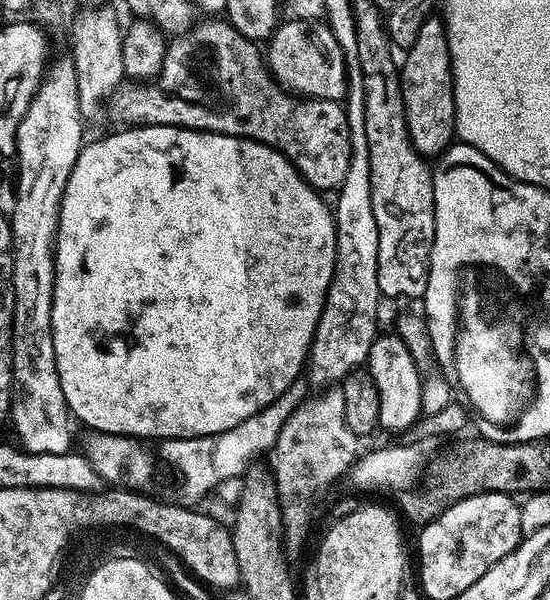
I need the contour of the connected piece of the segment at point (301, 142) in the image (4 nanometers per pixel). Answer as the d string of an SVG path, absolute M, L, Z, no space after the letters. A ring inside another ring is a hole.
M211 16L208 17L211 18L208 20L208 22L202 22L202 20L196 21L193 26L189 30L187 30L186 33L182 34L176 34L174 37L168 41L167 44L167 51L165 52L165 60L163 61L163 71L160 72L157 81L155 80L127 80L122 83L122 85L116 87L114 94L110 97L109 99L109 114L111 112L112 116L115 118L120 118L121 121L120 123L123 124L134 124L136 126L183 126L187 130L207 130L210 132L210 134L228 134L229 136L233 136L234 138L250 138L251 141L253 142L263 142L266 144L266 146L271 146L273 147L277 152L281 152L286 156L286 158L295 165L295 171L300 174L300 176L305 179L309 183L309 185L314 186L316 190L320 192L328 192L327 190L331 190L331 192L338 191L339 187L341 186L342 182L345 180L346 176L346 170L350 166L350 156L351 156L351 139L348 137L348 131L347 131L347 118L346 118L346 112L344 110L344 107L340 105L339 102L330 102L329 100L325 100L324 98L304 98L302 96L296 96L286 90L283 89L282 86L279 85L278 82L275 81L274 78L271 76L270 70L267 68L267 64L264 58L264 55L261 53L260 47L259 50L254 41L250 38L246 38L241 32L237 32L234 28L234 26L231 25L230 22L226 20L220 20L218 22L217 19L218 17Z

